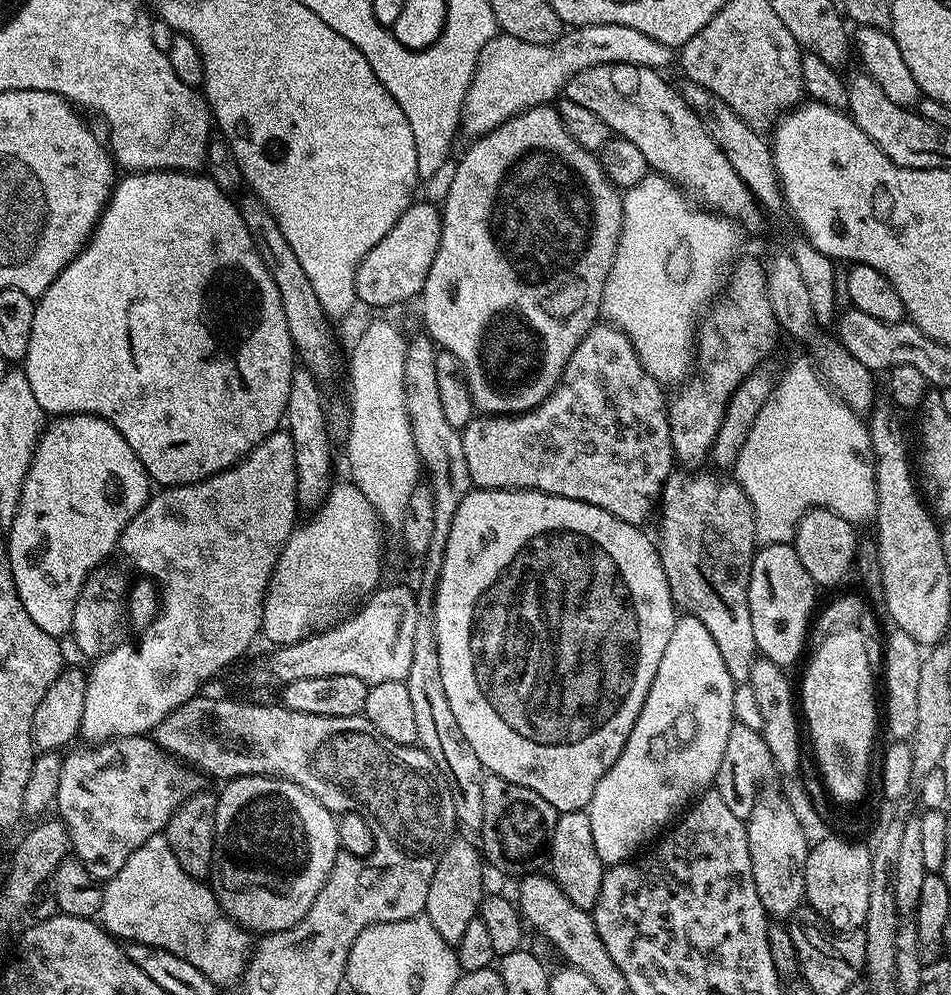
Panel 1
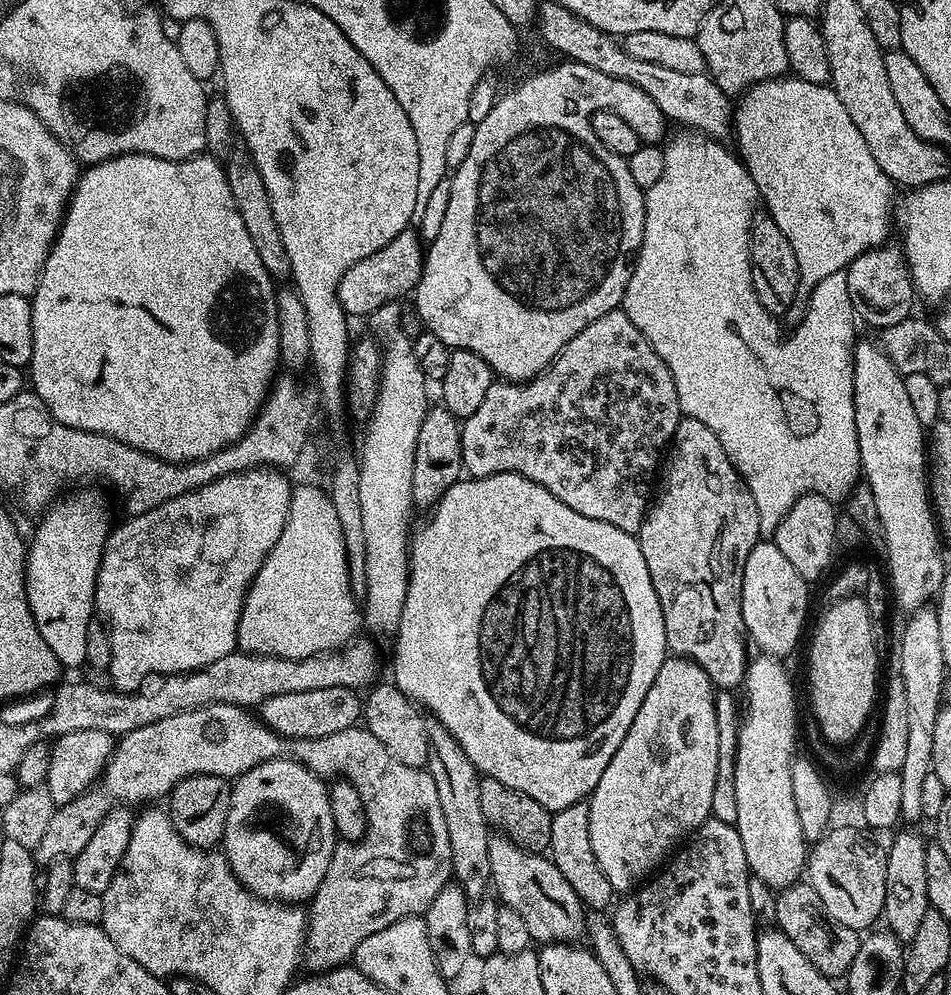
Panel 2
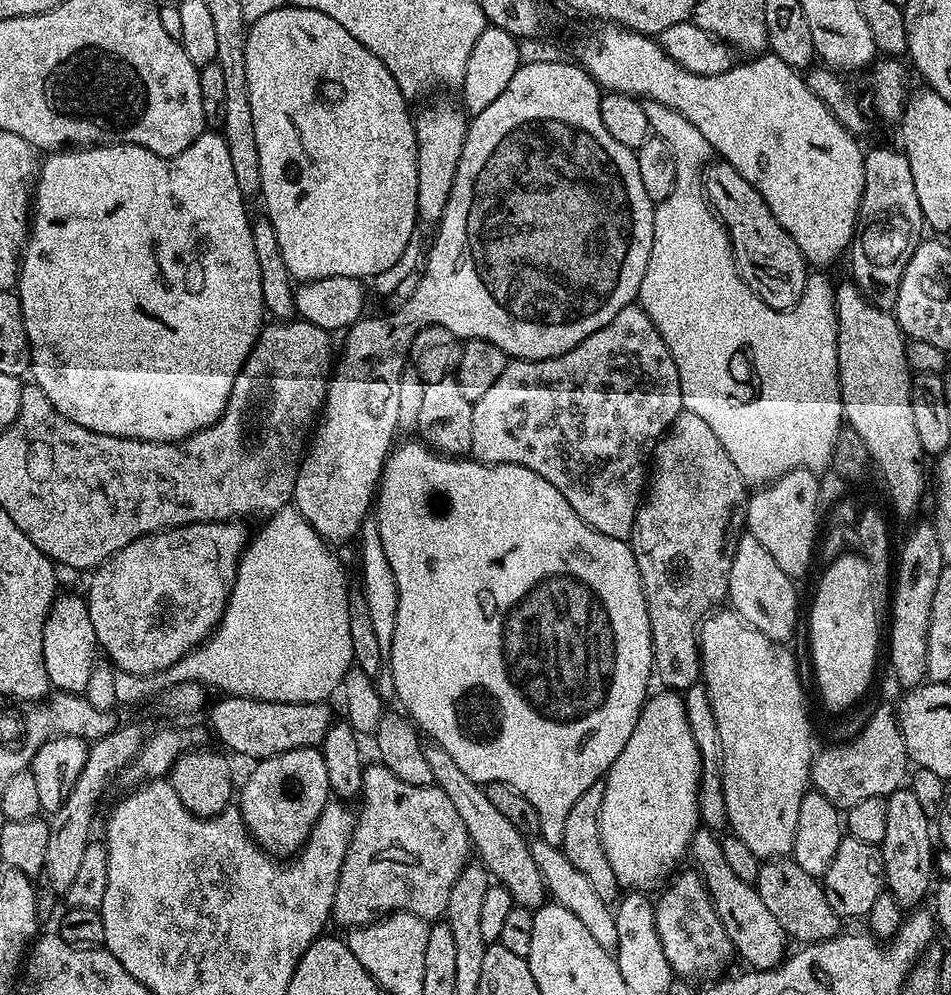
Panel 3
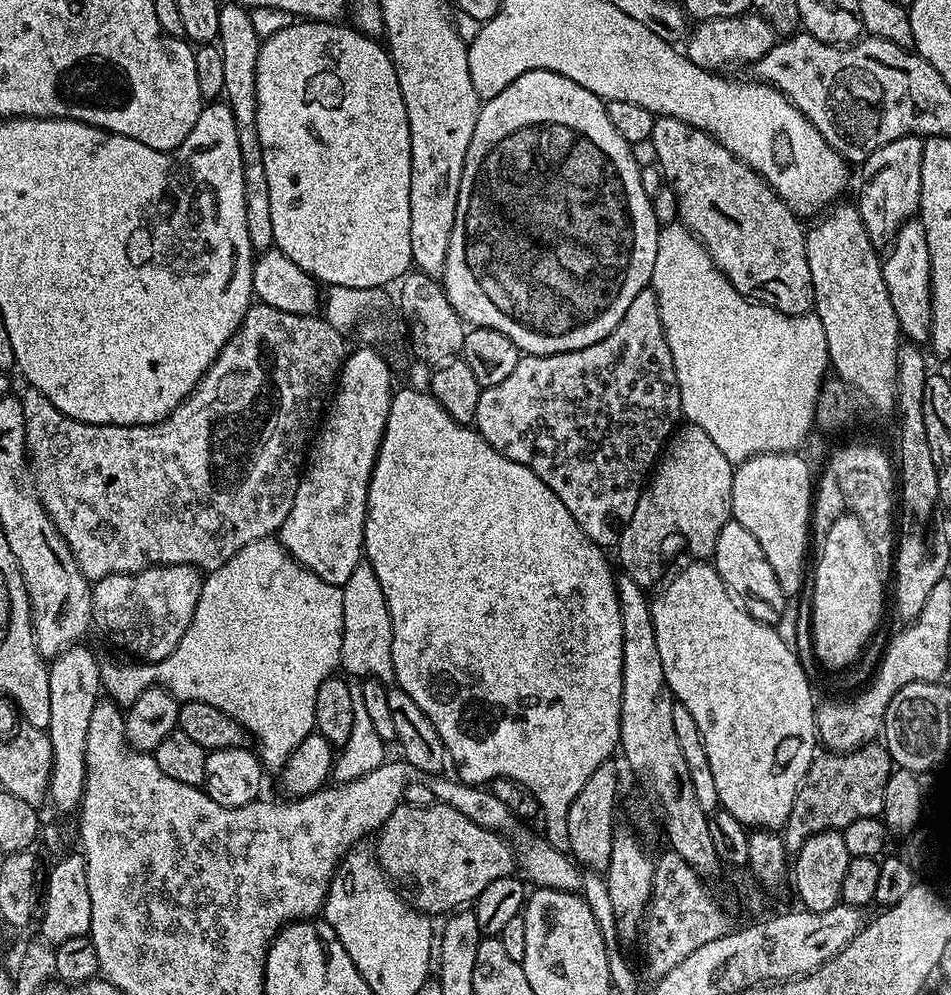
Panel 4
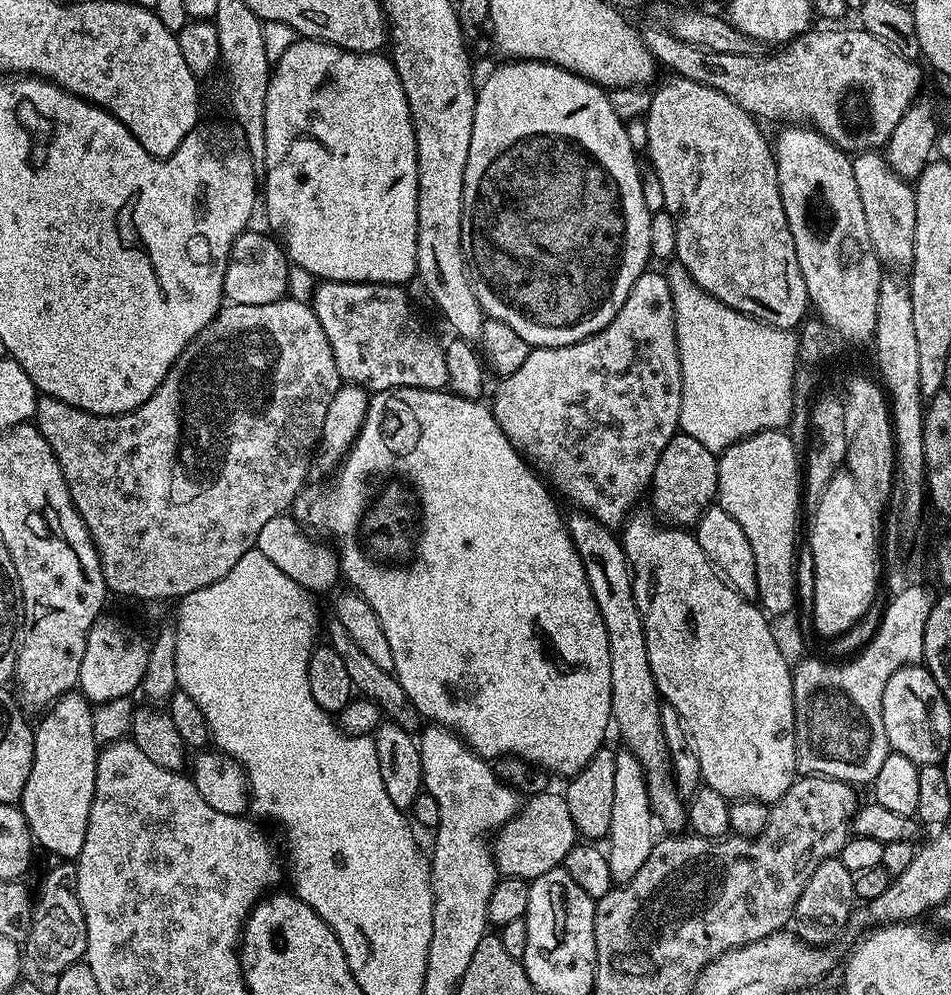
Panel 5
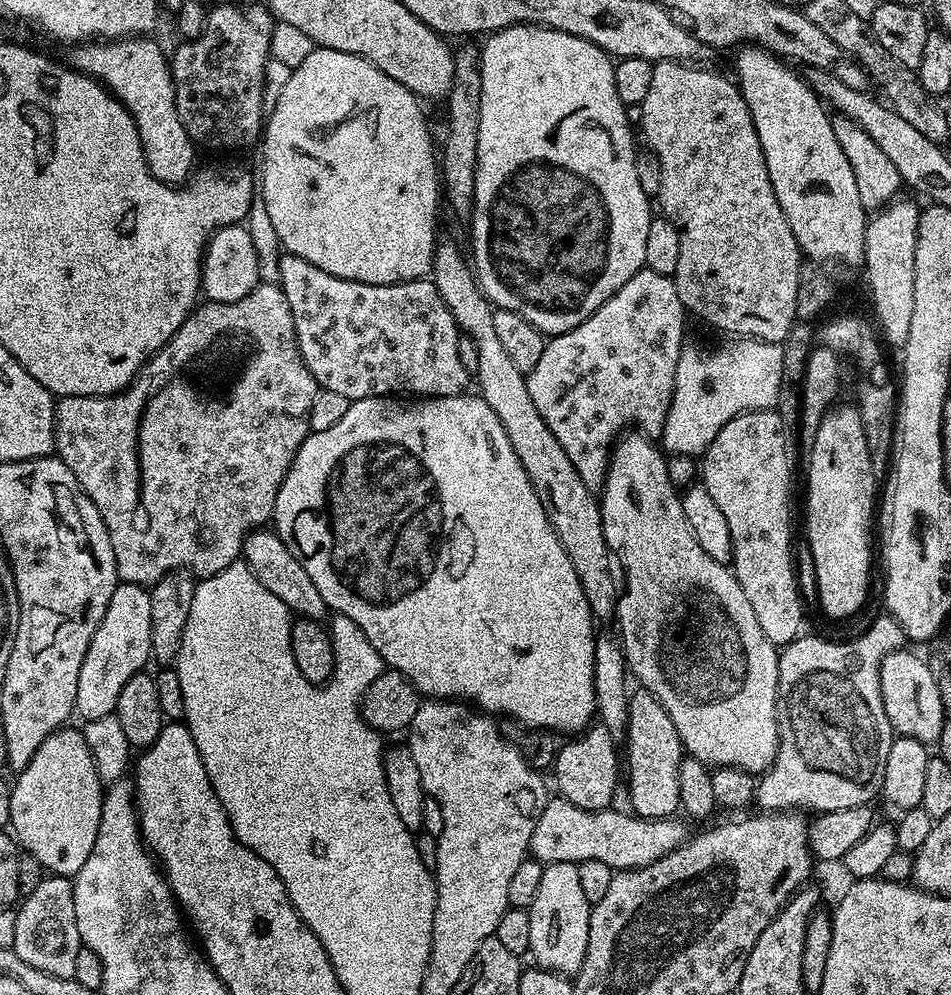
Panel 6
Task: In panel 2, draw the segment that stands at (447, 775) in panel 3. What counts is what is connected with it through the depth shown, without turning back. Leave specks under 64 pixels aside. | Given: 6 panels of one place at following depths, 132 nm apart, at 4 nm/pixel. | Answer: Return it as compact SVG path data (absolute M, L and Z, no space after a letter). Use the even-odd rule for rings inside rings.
M499 834L489 835L488 841L491 887L494 892L496 888L495 895L500 904L510 906L510 910L518 910L533 941L540 946L553 942L579 941L586 932L586 909L578 894L570 890L570 882L562 878L562 870L558 870L558 866L554 866L554 862L547 855L527 852L514 841Z

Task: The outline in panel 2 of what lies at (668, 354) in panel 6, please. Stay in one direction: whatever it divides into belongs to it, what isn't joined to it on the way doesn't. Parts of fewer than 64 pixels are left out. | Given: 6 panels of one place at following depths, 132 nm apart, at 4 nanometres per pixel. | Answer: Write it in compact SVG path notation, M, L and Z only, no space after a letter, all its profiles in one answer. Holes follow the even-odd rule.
M619 307L602 314L602 318L594 318L594 322L586 326L586 330L570 338L570 342L556 355L552 365L534 379L523 382L494 382L490 390L486 390L486 399L478 405L478 410L474 410L474 414L470 414L462 421L460 437L464 459L463 471L472 478L493 476L495 472L517 472L530 478L530 482L538 482L538 486L550 490L550 494L566 502L570 510L578 510L578 514L586 514L586 518L594 518L598 522L610 522L610 526L618 526L618 530L636 534L640 531L644 513L648 511L648 505L654 496L654 485L658 480L662 453L669 447L680 419L682 419L682 413L678 402L678 390L674 386L674 378L666 362L658 358L654 346L646 342L642 330L638 330L638 326L634 326L634 322L630 322L630 318L624 313L623 307Z

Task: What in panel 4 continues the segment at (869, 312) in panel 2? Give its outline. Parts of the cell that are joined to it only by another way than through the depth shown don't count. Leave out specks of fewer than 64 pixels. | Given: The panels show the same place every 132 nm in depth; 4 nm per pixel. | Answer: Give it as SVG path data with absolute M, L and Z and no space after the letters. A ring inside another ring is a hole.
M903 136L898 138L894 142L886 142L886 146L878 146L878 150L874 150L874 154L870 154L859 165L860 168L860 193L854 197L854 203L858 211L860 211L860 217L862 218L862 226L866 226L866 234L870 234L870 242L876 249L884 250L891 245L895 240L898 230L905 224L907 220L913 219L920 211L920 195L922 194L922 146L924 140L919 136Z

